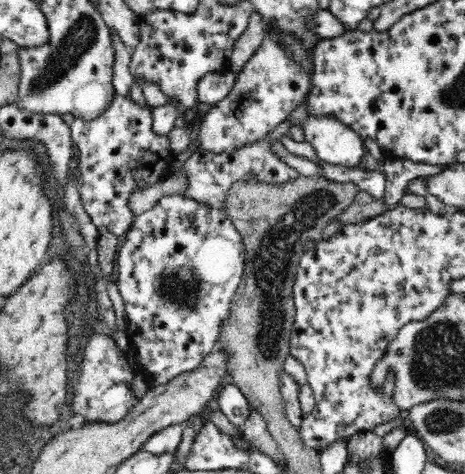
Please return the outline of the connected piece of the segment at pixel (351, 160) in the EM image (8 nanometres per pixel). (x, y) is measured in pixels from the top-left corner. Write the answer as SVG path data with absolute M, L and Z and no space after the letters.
M311 112L301 122L305 141L327 164L357 168L366 148L364 138L335 114Z

